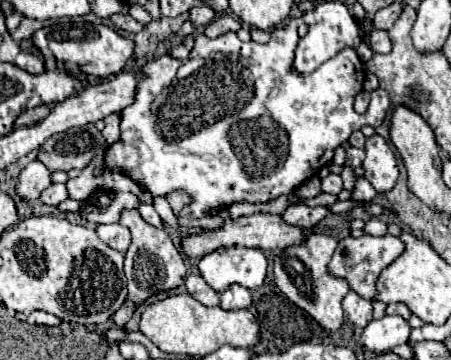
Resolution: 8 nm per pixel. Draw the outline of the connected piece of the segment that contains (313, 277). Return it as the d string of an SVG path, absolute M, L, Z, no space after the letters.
M310 232L300 244L288 246L274 256L274 276L276 286L292 300L296 306L306 310L322 328L338 330L344 324L342 298L348 294L350 286L344 278L336 278L328 272L328 264L338 246L338 240L330 234Z

